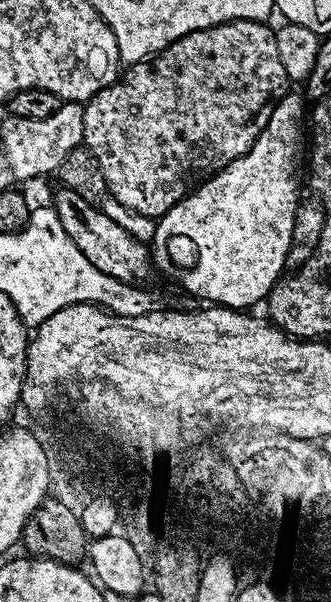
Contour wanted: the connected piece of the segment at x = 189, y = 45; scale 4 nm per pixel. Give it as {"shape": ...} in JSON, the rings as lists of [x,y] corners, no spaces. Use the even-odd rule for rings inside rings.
{"shape":[[[230,20],[227,24],[216,24],[212,28],[203,28],[197,32],[186,34],[175,40],[170,46],[166,46],[155,56],[147,60],[138,60],[131,65],[132,68],[123,77],[122,82],[111,84],[104,88],[91,100],[83,105],[84,110],[84,143],[98,158],[98,166],[102,166],[102,174],[108,183],[108,196],[116,199],[122,206],[132,212],[153,218],[159,218],[167,214],[179,200],[183,200],[189,192],[204,183],[210,176],[216,175],[221,168],[234,162],[239,156],[244,156],[252,148],[262,134],[262,130],[270,122],[270,114],[274,114],[274,106],[289,91],[290,81],[278,58],[278,42],[276,33],[267,23],[258,20]]]}

